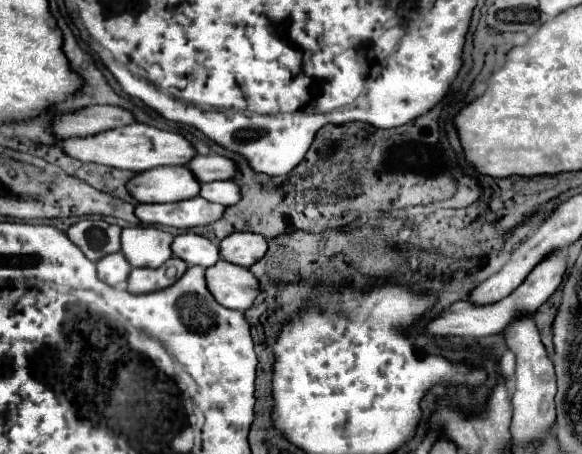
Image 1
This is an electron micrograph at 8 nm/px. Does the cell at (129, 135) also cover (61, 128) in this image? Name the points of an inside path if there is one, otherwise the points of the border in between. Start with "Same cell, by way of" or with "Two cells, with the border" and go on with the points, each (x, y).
Two cells, with the border (59, 139), (87, 138), (88, 136), (95, 136), (99, 133), (107, 132), (108, 130), (123, 128), (124, 126), (133, 124), (137, 121)

